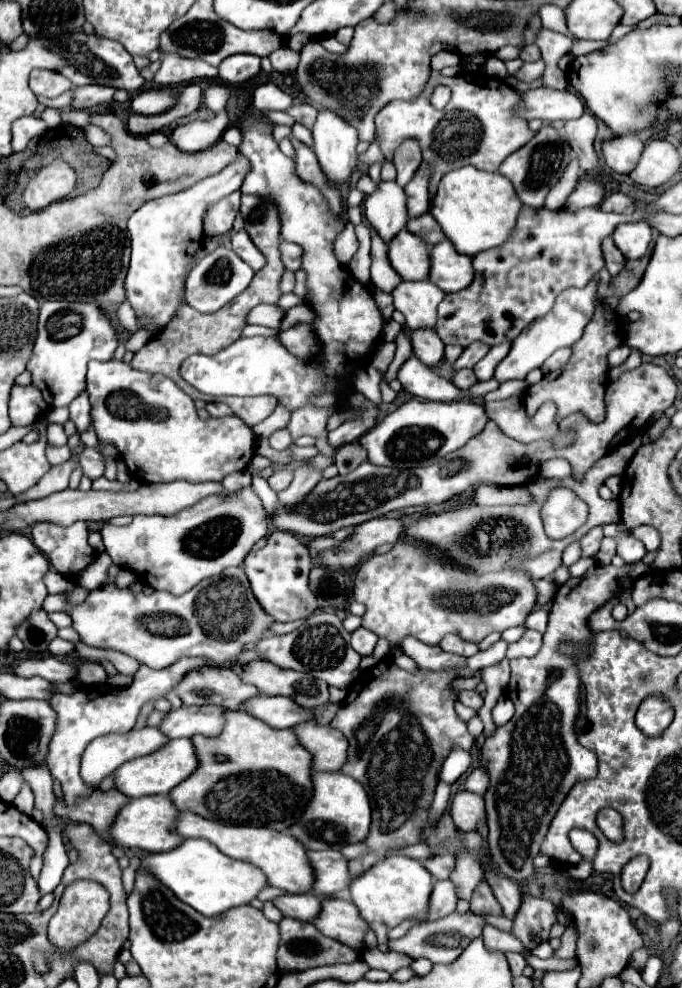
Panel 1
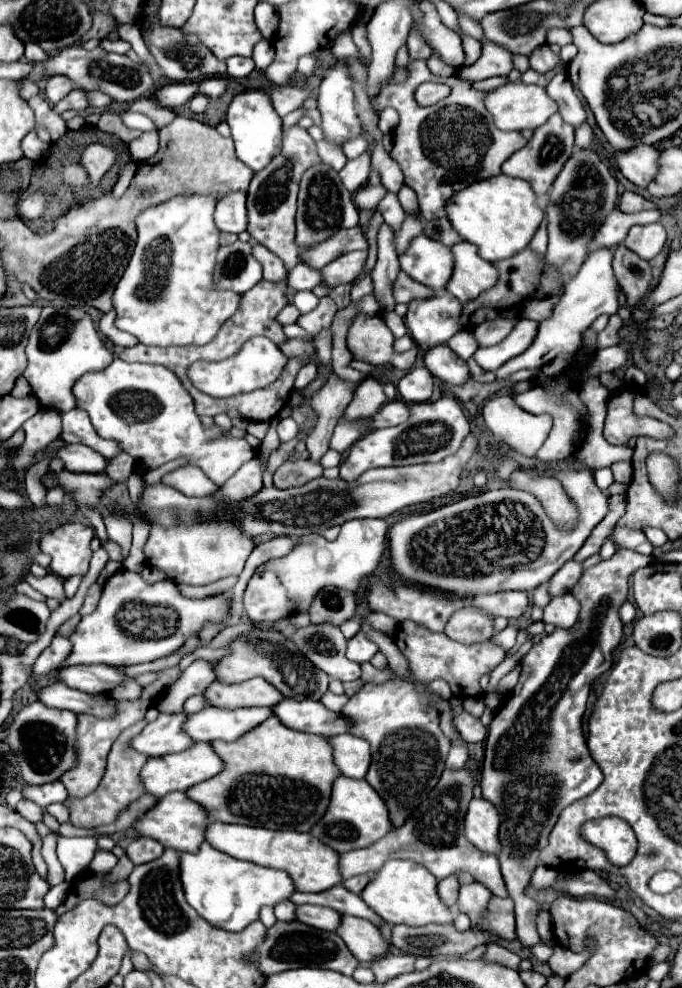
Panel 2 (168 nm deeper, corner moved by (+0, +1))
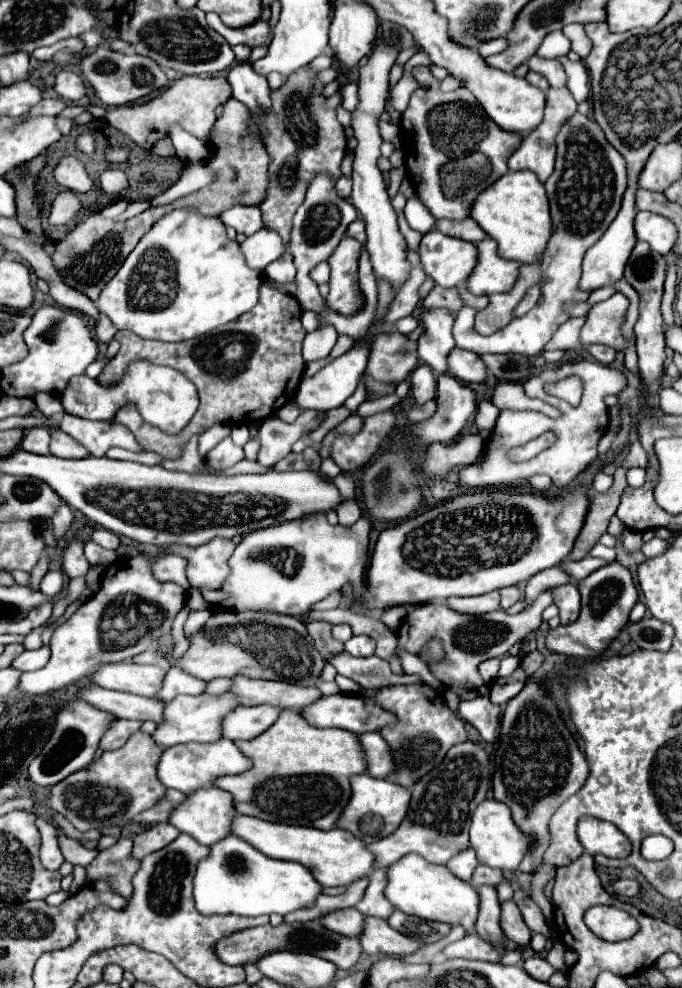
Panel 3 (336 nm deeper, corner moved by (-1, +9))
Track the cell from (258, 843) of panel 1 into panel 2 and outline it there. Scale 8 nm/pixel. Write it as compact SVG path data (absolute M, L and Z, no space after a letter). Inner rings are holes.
M211 823L207 827L207 841L229 853L231 857L241 857L243 861L253 861L261 867L273 867L287 871L297 891L311 891L319 893L323 889L331 889L343 881L339 873L339 855L335 849L329 849L323 841L311 837L311 833L297 833L297 831L271 831L263 827L249 827L249 825L227 825L227 823ZM315 887L315 889L311 889Z

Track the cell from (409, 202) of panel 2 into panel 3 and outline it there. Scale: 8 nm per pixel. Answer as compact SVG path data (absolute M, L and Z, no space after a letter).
M414 193L404 207L404 215L408 219L408 225L420 233L428 233L434 227L434 217L430 217L430 211L418 201L418 195Z

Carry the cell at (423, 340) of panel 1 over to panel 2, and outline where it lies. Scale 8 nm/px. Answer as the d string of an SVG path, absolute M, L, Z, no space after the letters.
M437 345L437 349L429 349L425 353L425 367L433 373L433 377L441 379L449 385L463 385L469 379L469 367L463 359L459 359L447 345Z

